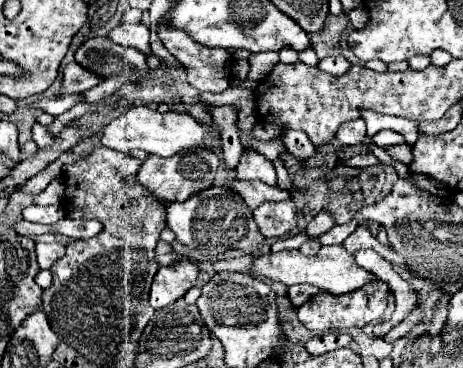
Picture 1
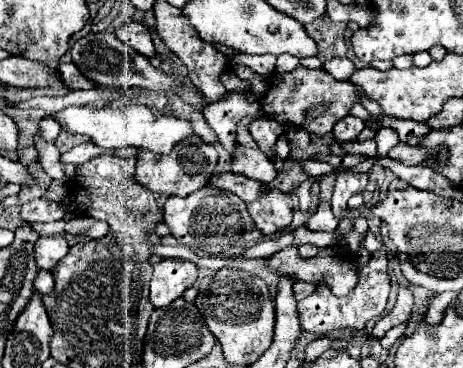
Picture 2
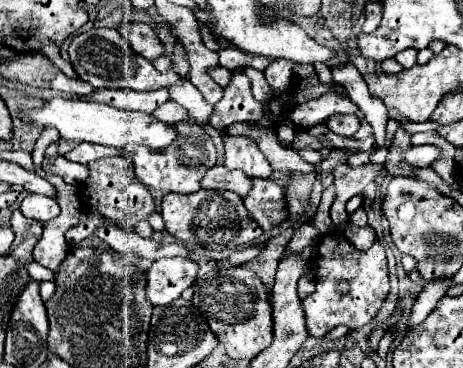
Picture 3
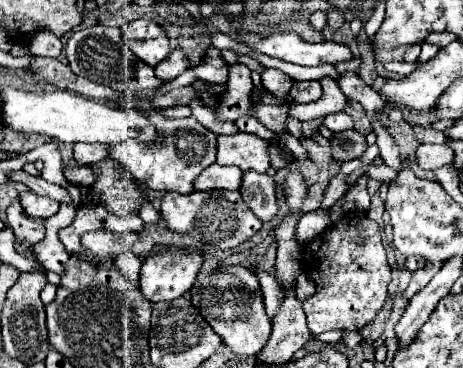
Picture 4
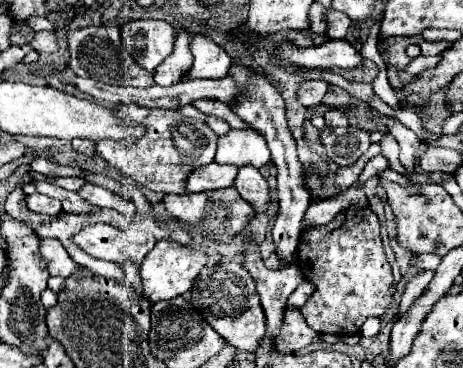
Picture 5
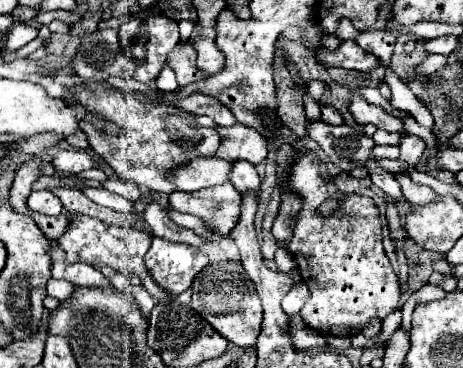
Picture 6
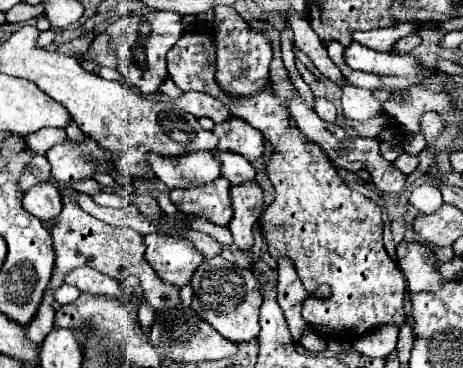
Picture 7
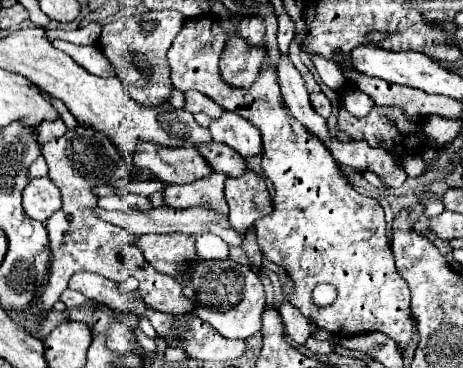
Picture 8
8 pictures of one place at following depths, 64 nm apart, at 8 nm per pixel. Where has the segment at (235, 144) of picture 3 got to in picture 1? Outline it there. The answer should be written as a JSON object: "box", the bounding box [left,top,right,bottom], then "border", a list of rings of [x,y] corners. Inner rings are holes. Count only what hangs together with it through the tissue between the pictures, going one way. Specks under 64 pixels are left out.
{"box":[236,150,276,186],"border":[[[246,150],[236,168],[238,180],[262,180],[270,186],[276,186],[276,170],[268,158],[254,150]]]}

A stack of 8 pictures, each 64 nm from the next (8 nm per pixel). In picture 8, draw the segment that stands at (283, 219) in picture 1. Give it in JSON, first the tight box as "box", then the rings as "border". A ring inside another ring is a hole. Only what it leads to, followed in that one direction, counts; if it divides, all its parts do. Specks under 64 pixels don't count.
{"box":[200,144,248,178],"border":[[[200,144],[200,154],[212,164],[212,168],[216,172],[226,174],[228,178],[238,178],[242,174],[248,172],[246,160],[232,148],[228,148],[226,144]]]}

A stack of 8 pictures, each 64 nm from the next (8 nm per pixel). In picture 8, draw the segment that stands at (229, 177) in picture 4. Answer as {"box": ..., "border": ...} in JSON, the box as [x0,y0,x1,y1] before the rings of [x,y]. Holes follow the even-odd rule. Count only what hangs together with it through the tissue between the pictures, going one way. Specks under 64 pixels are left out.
{"box":[134,142,214,184],"border":[[[152,142],[138,144],[134,164],[150,170],[164,184],[188,184],[214,172],[196,148],[160,148]]]}

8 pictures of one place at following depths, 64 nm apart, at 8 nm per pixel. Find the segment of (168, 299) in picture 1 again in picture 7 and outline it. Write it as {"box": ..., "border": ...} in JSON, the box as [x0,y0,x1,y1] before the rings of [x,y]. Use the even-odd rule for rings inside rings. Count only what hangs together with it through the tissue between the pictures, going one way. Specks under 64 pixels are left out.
{"box":[146,234,204,288],"border":[[[148,234],[146,244],[146,262],[156,270],[156,274],[178,288],[186,286],[204,262],[204,256],[194,248],[194,244],[182,236],[164,236]]]}

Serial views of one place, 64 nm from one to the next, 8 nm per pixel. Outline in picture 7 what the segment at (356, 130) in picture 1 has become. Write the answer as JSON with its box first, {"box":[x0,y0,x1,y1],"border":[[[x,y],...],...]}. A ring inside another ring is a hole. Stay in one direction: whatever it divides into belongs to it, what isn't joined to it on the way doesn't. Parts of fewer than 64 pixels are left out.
{"box":[316,98,336,122],"border":[[[316,98],[316,114],[326,122],[336,122],[336,108],[326,98]]]}

